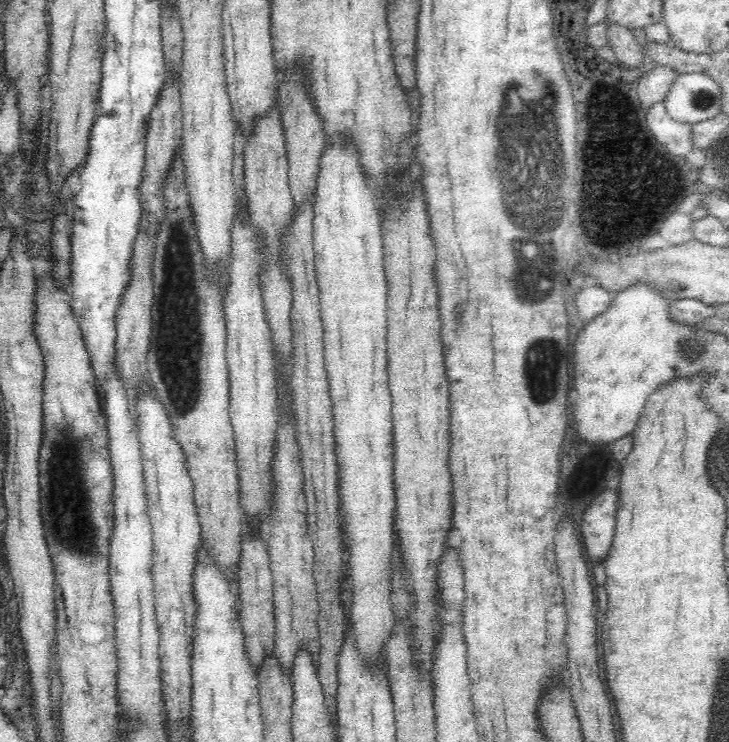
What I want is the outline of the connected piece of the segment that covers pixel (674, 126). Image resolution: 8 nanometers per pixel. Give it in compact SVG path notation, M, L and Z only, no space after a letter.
M663 100L648 110L648 126L656 140L674 156L687 156L694 148L690 124L678 122L668 116Z

